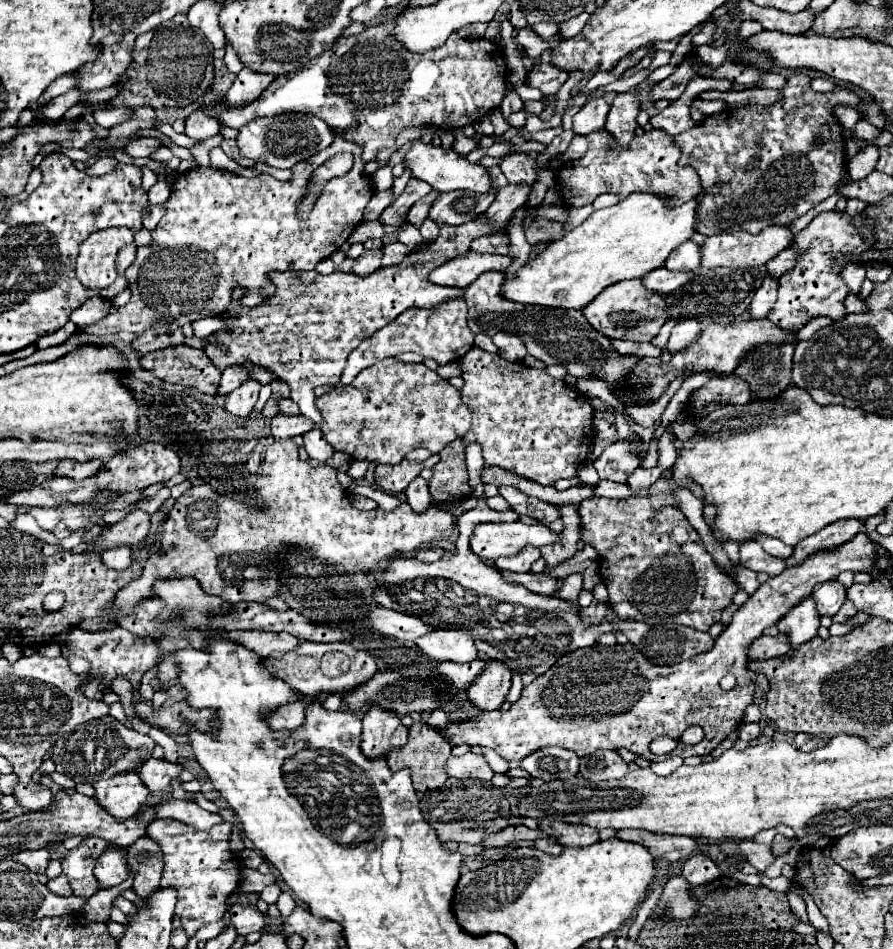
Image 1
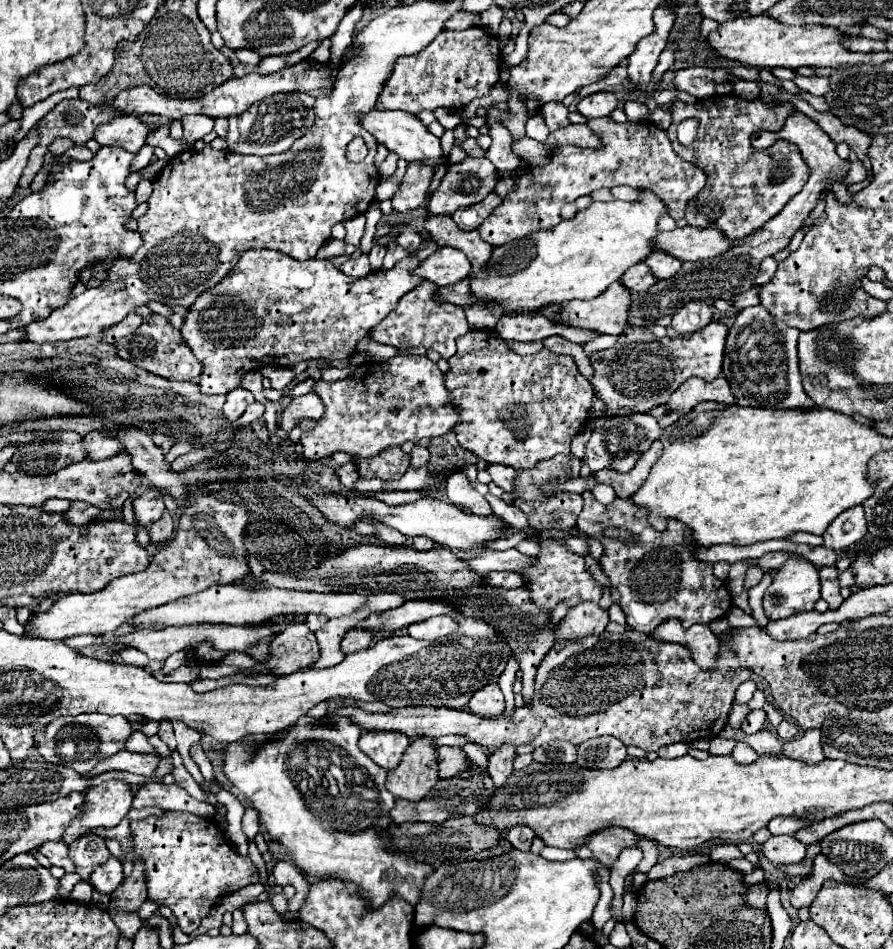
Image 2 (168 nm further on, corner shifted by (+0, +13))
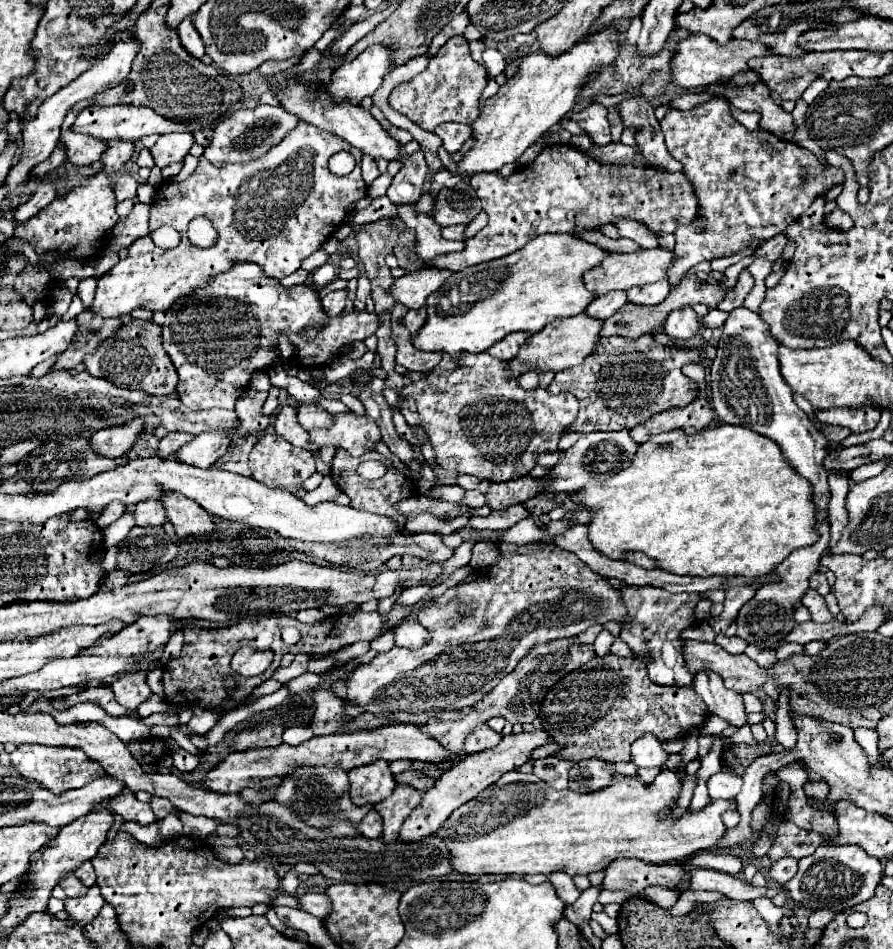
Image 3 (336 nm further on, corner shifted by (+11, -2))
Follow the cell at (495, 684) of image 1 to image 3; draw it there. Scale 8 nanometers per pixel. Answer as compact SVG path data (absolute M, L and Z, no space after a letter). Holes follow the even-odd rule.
M486 724L478 726L468 738L466 738L466 744L464 744L464 750L466 754L476 754L476 752L484 752L488 748L494 748L496 744L500 744L502 736L494 730L490 730Z

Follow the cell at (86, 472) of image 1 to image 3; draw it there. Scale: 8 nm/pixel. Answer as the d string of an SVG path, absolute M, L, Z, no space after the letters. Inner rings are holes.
M134 418L130 422L124 422L118 426L108 426L108 428L94 432L90 438L90 444L96 454L120 458L134 446L142 428L144 428L142 418Z

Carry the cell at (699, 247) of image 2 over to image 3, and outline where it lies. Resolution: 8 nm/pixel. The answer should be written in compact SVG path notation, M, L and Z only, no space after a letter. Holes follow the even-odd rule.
M642 248L634 254L610 254L596 268L588 270L582 276L582 280L584 280L584 286L596 298L608 294L610 290L628 290L628 288L634 288L634 286L644 286L644 284L650 284L650 282L658 282L666 276L666 270L672 264L672 256L674 256L674 252L664 250L664 248L656 248L656 250L644 250Z

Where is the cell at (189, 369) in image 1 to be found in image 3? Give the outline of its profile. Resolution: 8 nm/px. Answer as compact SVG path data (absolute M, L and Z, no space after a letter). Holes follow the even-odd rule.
M132 320L128 324L122 324L108 340L104 340L94 354L84 356L84 366L86 372L104 378L118 388L128 388L128 390L142 390L146 394L170 394L176 390L178 384L178 374L176 368L162 348L162 330L158 324L152 320Z

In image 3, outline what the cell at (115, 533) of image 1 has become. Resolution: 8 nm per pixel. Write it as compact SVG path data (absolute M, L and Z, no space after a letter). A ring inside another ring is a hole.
M156 498L138 502L134 506L134 514L136 514L136 524L142 528L162 526L168 520L168 516L164 512L164 504L160 504L160 500L156 500Z

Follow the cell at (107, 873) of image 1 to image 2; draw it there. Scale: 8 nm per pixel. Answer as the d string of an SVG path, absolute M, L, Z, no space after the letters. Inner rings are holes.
M111 857L105 865L99 865L93 873L91 873L91 885L101 891L101 893L113 893L123 881L123 867L121 861Z

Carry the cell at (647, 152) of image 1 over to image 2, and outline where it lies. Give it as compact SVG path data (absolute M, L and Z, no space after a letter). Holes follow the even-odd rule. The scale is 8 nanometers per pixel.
M599 117L599 119L589 119L587 125L599 133L599 137L603 137L603 145L599 149L583 149L583 147L575 147L575 145L563 145L559 149L555 149L555 153L551 155L551 161L545 167L529 167L527 171L523 171L517 179L517 185L509 191L509 195L503 199L503 203L479 225L479 233L481 239L487 241L493 247L505 245L513 239L521 239L529 233L535 233L539 229L551 229L561 221L561 207L565 203L573 203L577 197L581 195L589 195L595 189L601 187L615 187L615 185L629 185L635 189L651 189L669 209L669 215L679 221L685 213L685 205L705 187L707 183L707 175L703 173L703 169L699 169L697 165L683 161L673 149L671 143L665 135L663 129L659 129L653 123L615 123L611 117Z

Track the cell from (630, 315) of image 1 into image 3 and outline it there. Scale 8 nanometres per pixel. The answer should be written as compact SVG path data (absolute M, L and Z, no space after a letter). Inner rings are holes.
M578 314L578 316L566 318L566 320L554 320L544 330L532 334L522 344L518 356L508 362L508 370L506 370L508 378L518 378L518 376L522 376L524 372L530 372L530 370L536 372L536 374L542 374L542 372L554 372L556 374L560 370L582 364L582 360L594 350L598 338L600 338L598 336L600 328L602 328L602 322L594 320L586 314Z

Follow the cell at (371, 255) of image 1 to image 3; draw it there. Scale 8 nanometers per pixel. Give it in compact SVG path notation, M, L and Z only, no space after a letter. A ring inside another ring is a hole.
M334 290L322 298L322 308L328 316L338 316L346 304L346 290Z

